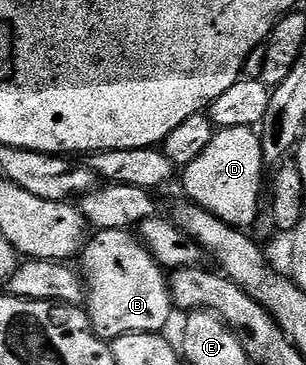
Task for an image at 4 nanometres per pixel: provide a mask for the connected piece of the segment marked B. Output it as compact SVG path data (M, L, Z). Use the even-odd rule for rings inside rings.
M131 229L98 230L84 244L82 261L81 276L89 286L85 312L91 319L91 329L101 340L110 343L130 333L164 332L173 310L169 277Z

